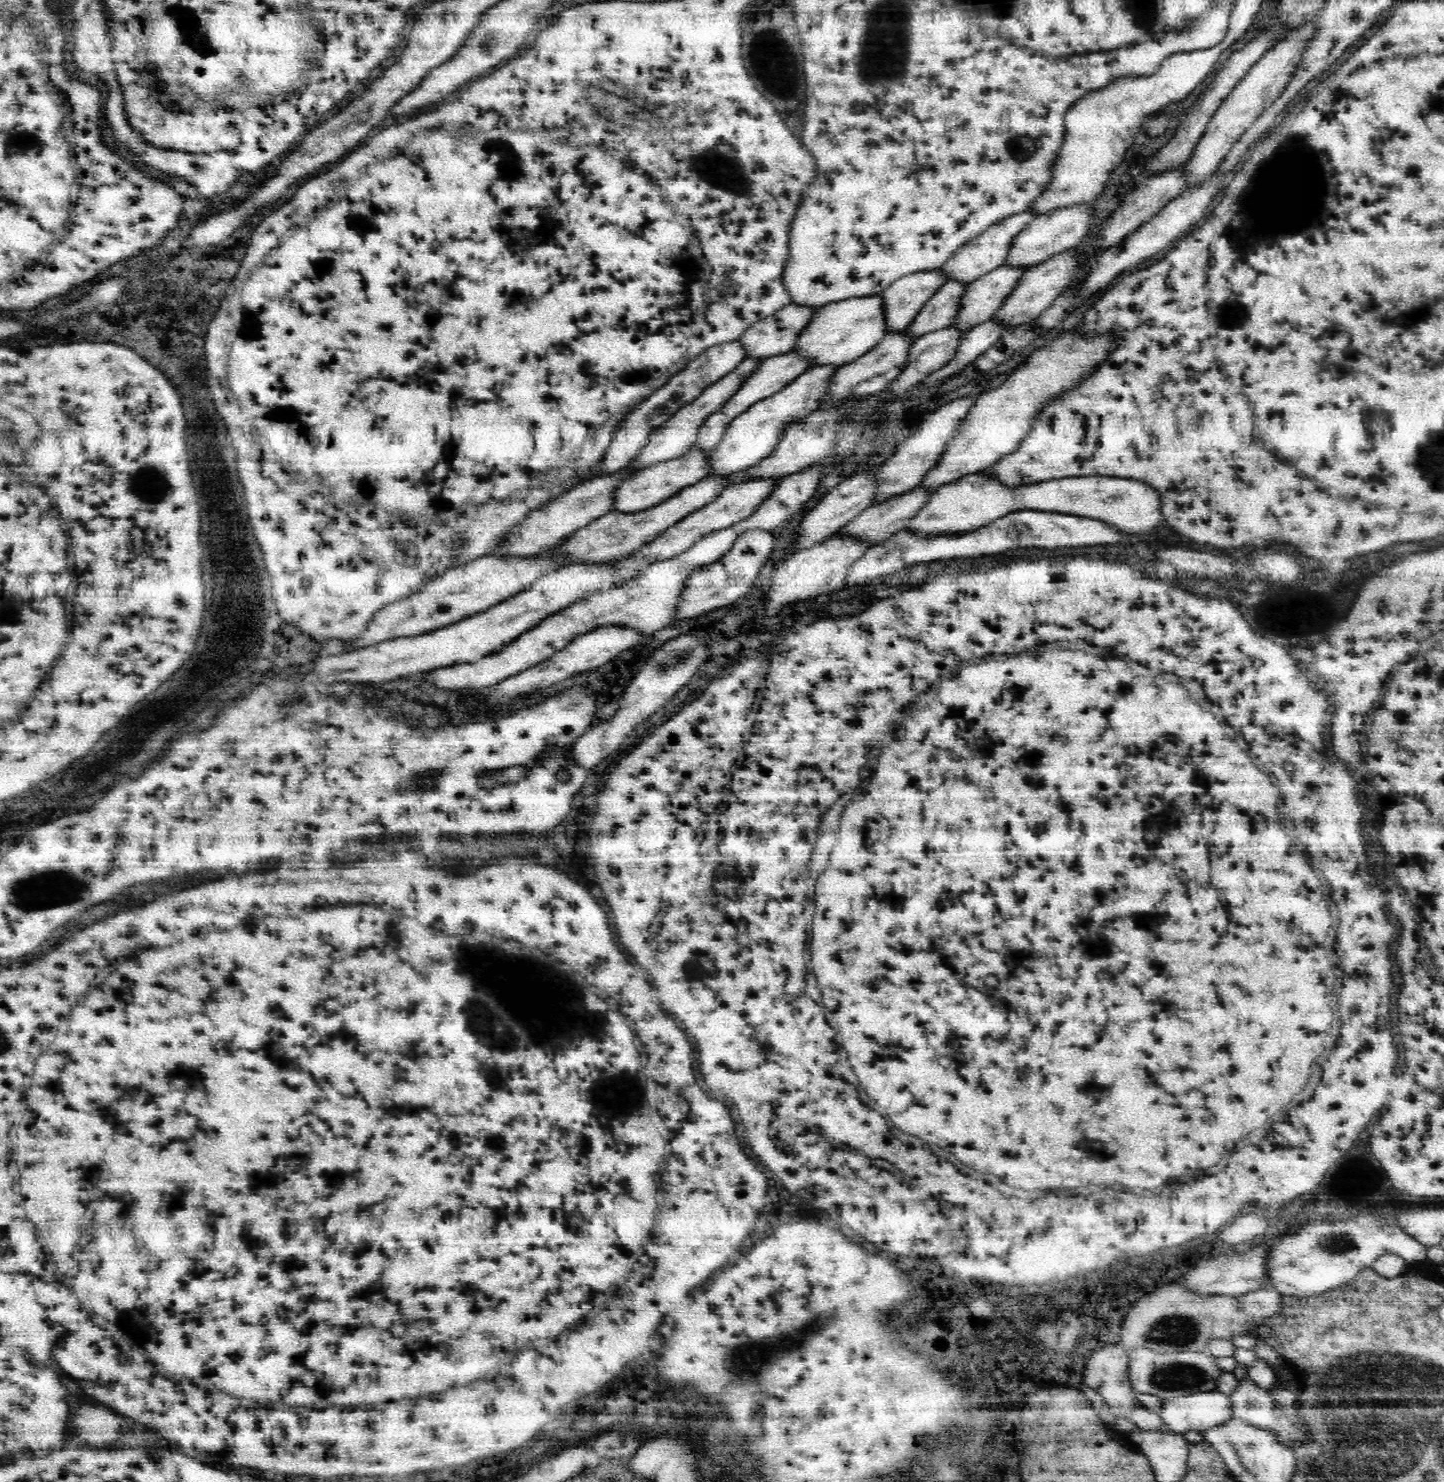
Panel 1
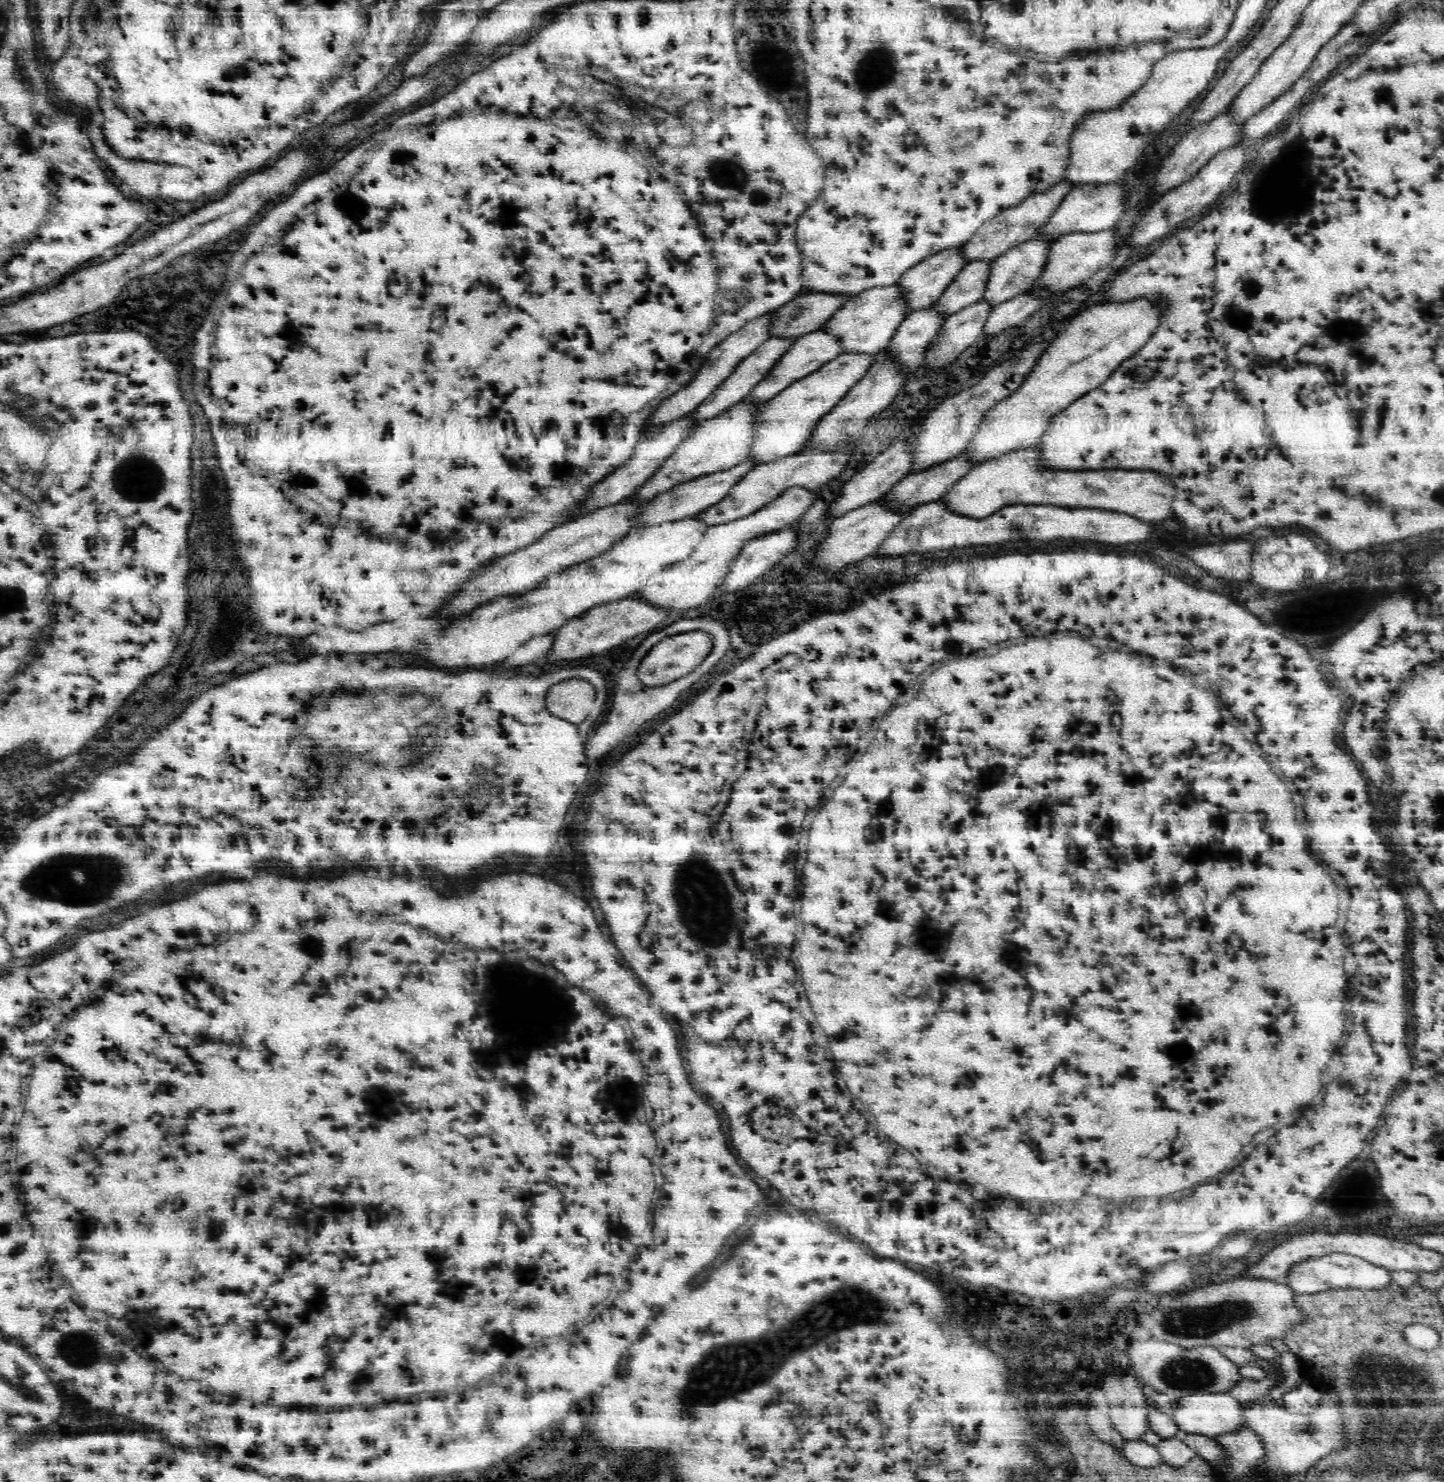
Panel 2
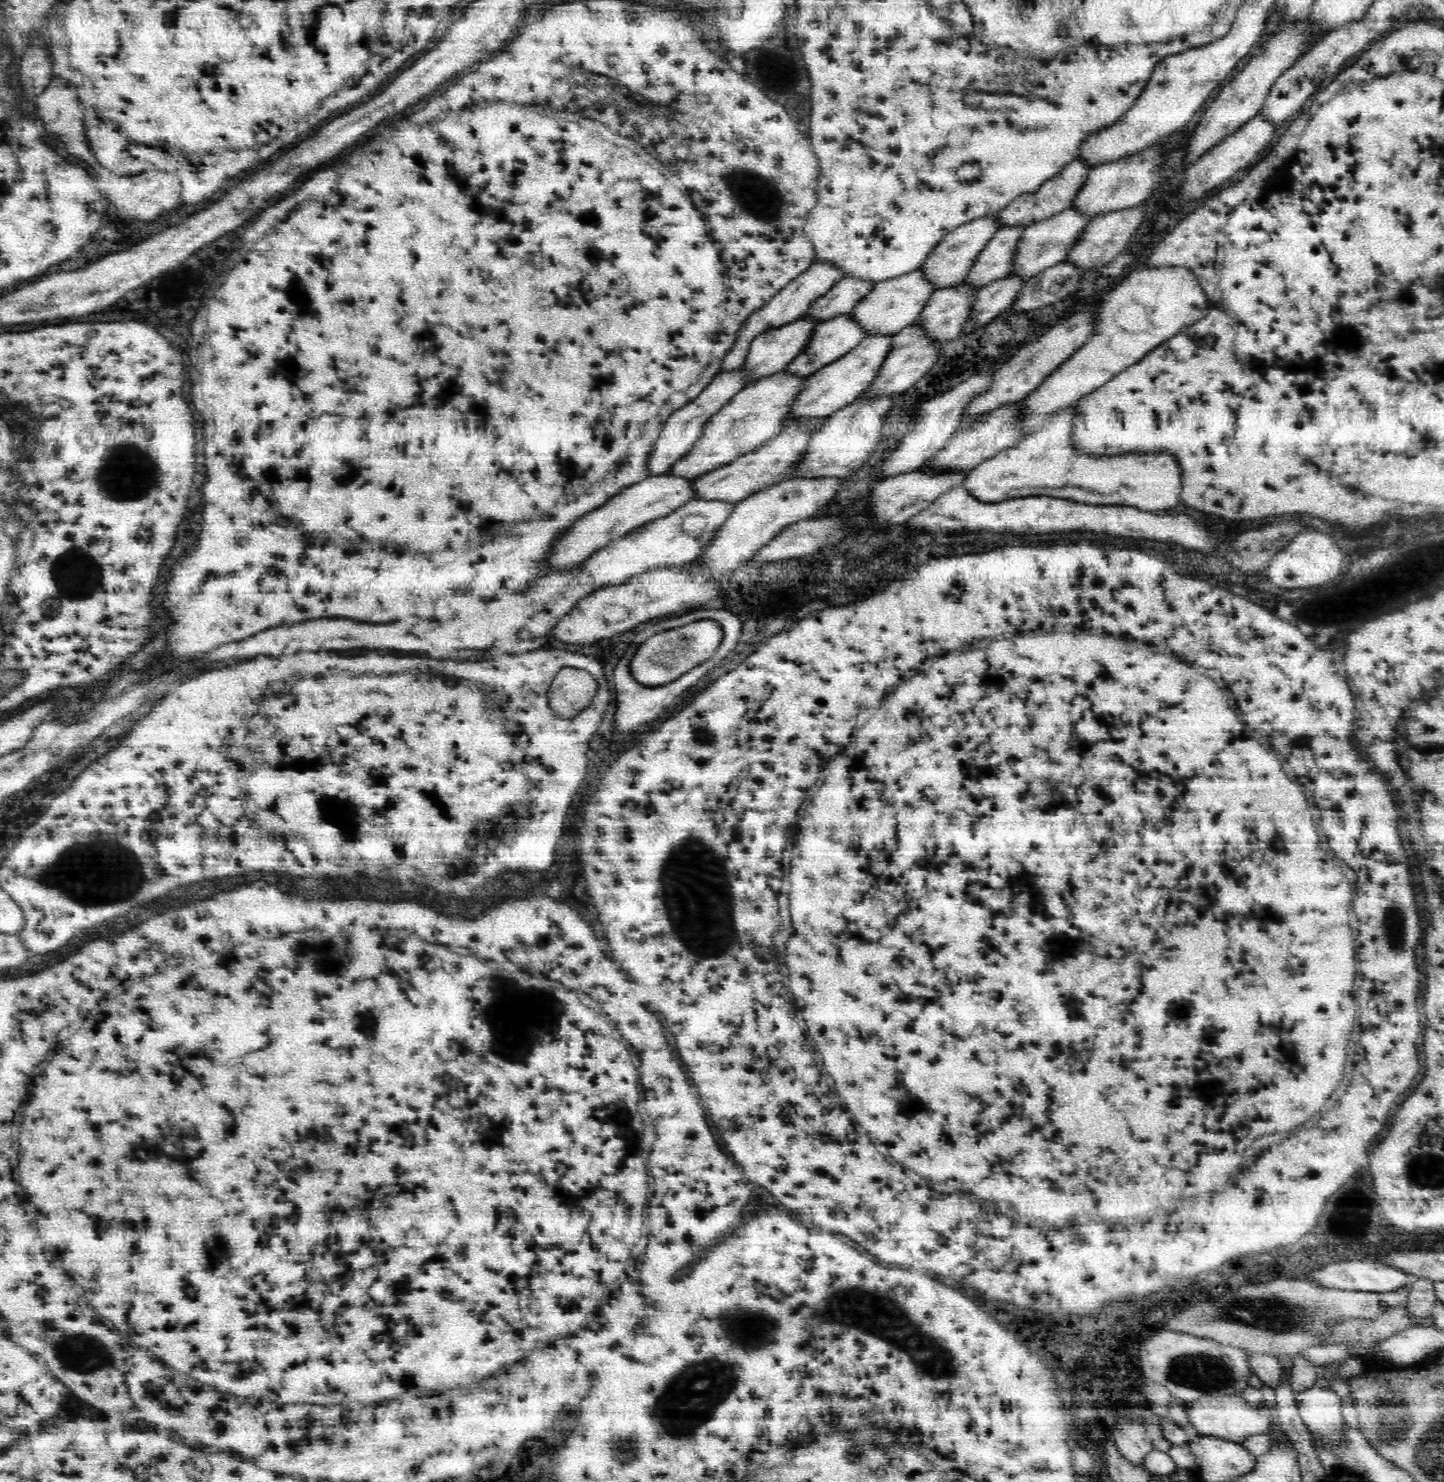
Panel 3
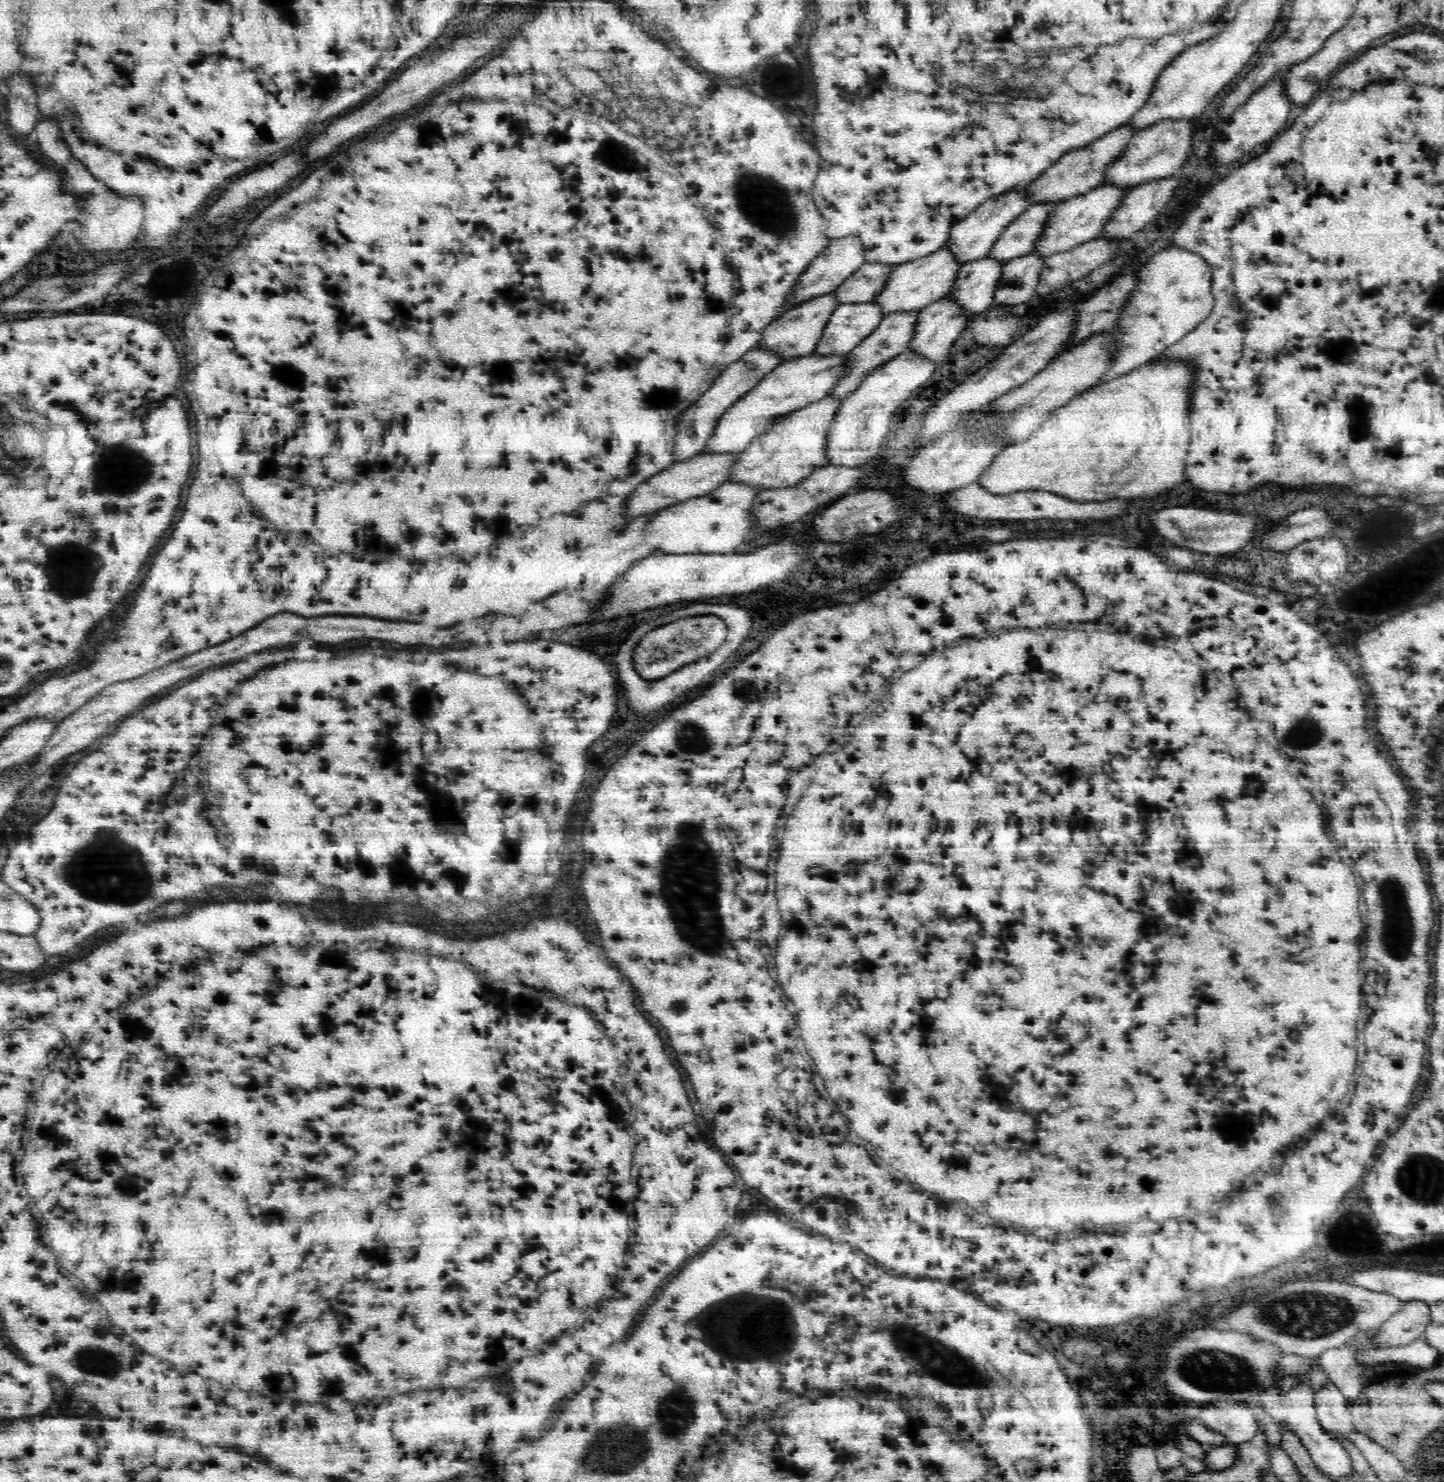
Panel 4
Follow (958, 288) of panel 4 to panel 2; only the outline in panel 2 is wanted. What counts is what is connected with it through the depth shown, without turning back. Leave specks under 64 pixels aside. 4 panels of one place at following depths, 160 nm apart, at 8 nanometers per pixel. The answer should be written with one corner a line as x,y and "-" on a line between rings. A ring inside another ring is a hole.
933,305
924,310
912,311
898,326
888,344
888,355
900,369
912,372
922,367
930,342
942,330
946,317

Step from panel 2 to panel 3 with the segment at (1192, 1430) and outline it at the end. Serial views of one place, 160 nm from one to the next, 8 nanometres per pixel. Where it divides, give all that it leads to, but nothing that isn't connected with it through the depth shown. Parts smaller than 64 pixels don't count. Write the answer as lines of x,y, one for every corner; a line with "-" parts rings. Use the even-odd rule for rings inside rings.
1300,1356
1295,1357
1291,1371
1289,1372
1289,1385
1292,1389
1292,1394
1304,1392
1306,1388
1315,1386
1316,1378
1330,1379
1332,1374
1338,1372
1341,1362
1331,1362
1324,1366
1312,1364
1310,1360
-
1202,1395
1194,1403
1187,1405
1188,1421
1200,1435
1226,1439
1236,1444
1241,1444
1243,1439
1250,1438
1253,1434
1262,1434
1262,1431
1270,1430
1272,1416
1266,1404
1261,1409
1249,1406
1241,1396
1213,1396

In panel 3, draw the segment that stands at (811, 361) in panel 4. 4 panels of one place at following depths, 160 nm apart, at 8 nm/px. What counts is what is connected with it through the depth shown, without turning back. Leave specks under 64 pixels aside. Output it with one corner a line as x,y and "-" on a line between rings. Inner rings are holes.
786,371
769,374
747,384
709,418
702,436
693,444
692,450
686,452
686,456
682,456
678,462
674,462
673,468
667,474
695,479
764,446
765,442
781,431
783,419
789,417
794,400
802,392
802,386
806,386
806,377

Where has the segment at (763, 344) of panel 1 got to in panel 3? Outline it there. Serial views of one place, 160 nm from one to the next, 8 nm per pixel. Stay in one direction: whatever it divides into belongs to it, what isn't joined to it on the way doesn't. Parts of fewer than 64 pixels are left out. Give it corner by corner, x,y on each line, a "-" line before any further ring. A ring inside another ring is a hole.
844,277
824,296
816,298
806,317
829,321
841,314
848,314
861,302
875,283
862,281
858,277

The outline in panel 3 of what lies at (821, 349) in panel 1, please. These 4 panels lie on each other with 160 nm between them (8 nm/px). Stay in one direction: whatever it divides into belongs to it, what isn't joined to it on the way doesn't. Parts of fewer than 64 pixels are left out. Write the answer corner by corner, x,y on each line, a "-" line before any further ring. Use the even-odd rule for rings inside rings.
916,269
901,277
875,283
872,290
862,298
851,314
864,327
866,336
894,336
915,322
933,291
932,285
925,280
924,273
920,269

